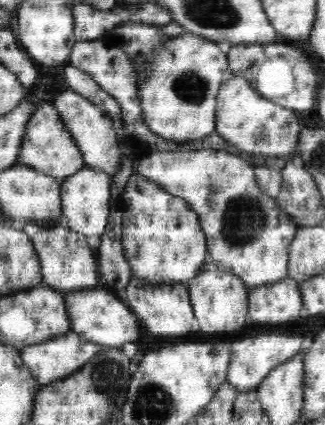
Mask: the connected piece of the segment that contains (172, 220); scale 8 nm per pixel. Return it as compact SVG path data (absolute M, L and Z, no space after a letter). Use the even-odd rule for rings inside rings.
M134 172L126 186L125 191L120 195L123 215L121 235L124 258L130 265L131 274L138 277L140 281L148 281L152 285L176 282L184 284L194 279L209 261L207 240L197 213L182 197L166 192L166 189L140 173Z

